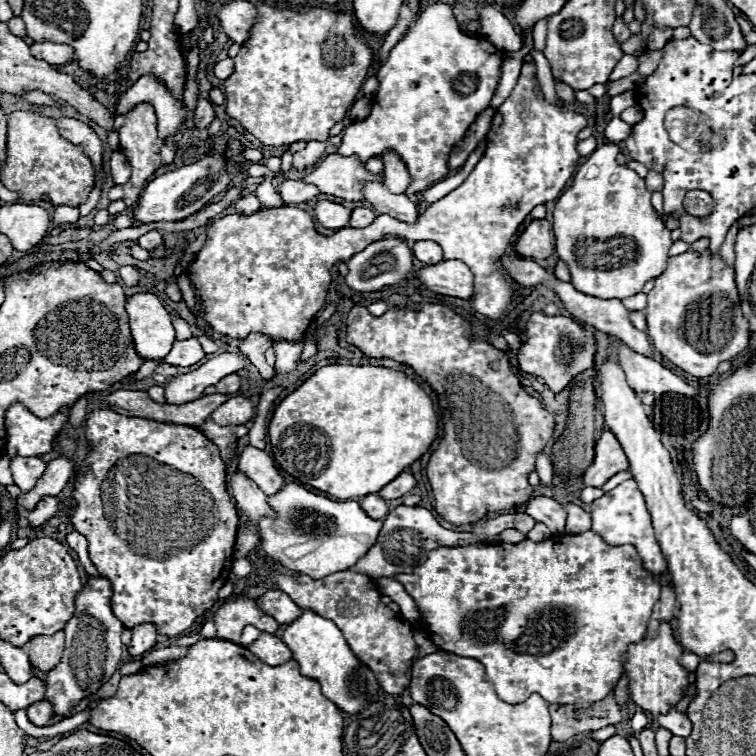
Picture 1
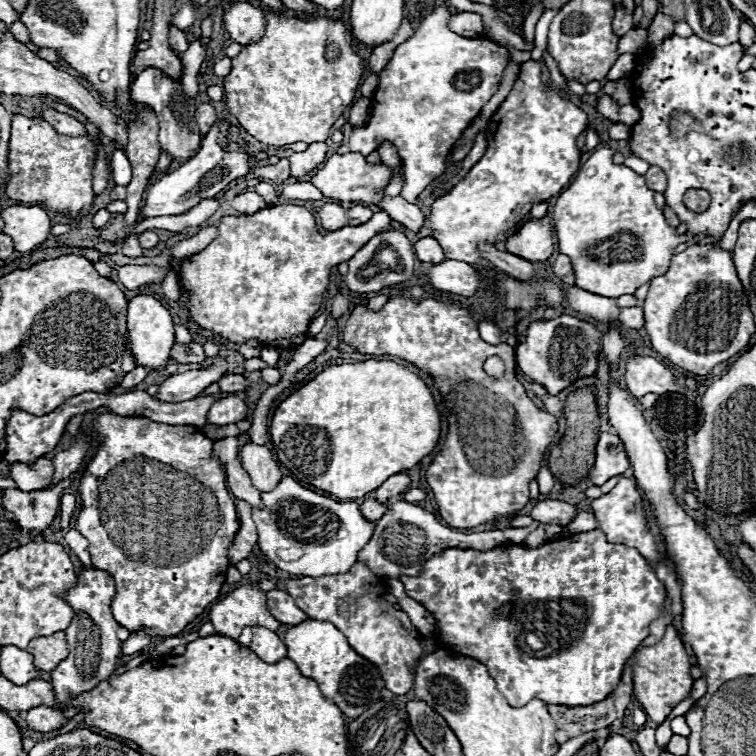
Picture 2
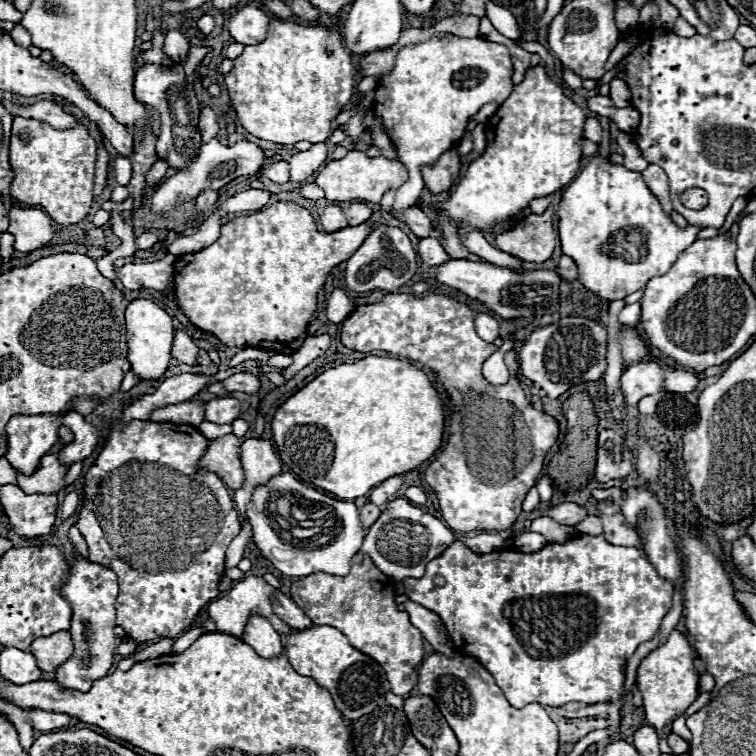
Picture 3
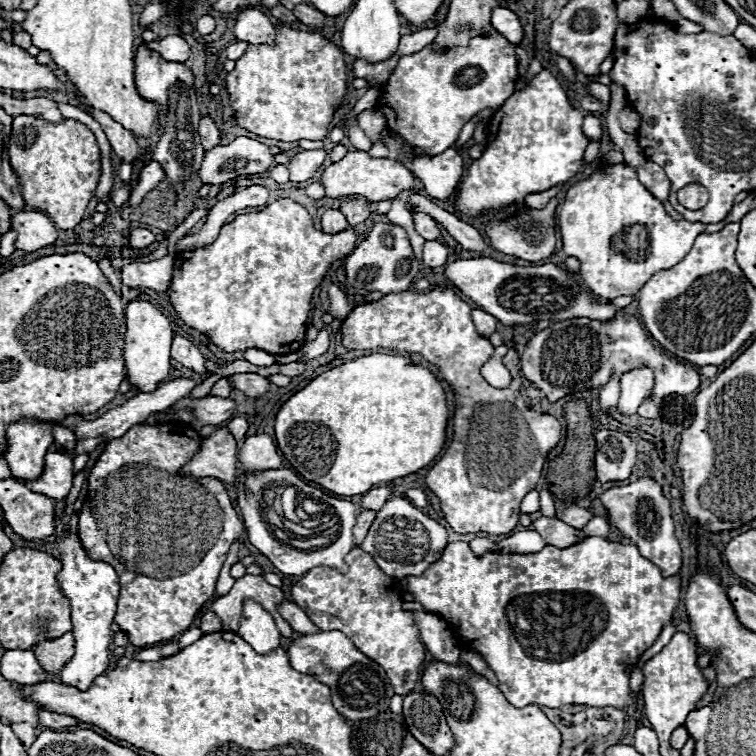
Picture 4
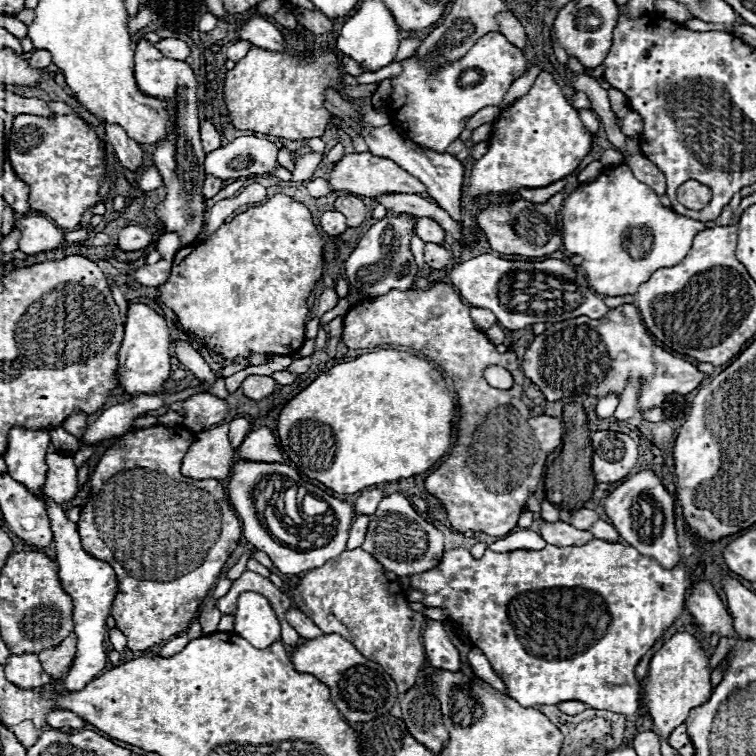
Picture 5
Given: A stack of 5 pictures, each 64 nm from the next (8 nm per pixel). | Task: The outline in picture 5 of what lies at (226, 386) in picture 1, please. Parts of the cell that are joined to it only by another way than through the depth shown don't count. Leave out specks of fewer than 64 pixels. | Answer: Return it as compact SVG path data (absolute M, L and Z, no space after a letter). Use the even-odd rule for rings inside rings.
M250 374L242 380L242 392L252 398L252 400L262 400L266 396L270 396L274 392L278 384L270 378L270 376L258 376L258 374Z

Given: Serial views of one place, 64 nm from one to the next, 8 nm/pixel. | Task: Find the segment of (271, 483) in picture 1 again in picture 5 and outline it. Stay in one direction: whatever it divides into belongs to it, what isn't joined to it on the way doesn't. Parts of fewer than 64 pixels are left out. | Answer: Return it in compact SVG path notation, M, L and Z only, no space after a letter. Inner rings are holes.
M258 428L252 430L242 446L238 448L238 458L240 460L256 460L256 462L268 462L268 464L282 464L286 462L284 454L278 448L276 436L268 428Z

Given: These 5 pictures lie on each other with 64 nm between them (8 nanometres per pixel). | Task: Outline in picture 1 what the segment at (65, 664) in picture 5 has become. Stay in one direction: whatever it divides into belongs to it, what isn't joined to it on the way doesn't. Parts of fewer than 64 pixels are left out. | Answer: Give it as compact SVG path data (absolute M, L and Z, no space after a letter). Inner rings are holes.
M56 632L52 636L36 636L22 646L22 650L30 656L30 664L36 670L50 672L58 664L64 652L64 632Z

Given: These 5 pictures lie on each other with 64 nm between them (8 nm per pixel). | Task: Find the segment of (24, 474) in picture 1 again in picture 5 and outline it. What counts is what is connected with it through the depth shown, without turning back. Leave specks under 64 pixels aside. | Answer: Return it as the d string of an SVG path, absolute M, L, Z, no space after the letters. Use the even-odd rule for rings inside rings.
M58 452L46 456L48 476L42 486L42 492L52 498L56 504L70 502L76 496L76 472L72 456L62 456Z

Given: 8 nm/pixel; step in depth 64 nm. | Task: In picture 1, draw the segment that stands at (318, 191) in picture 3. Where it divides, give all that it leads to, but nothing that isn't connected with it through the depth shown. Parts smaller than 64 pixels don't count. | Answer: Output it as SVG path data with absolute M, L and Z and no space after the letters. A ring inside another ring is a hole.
M286 180L280 186L280 196L282 196L282 200L284 200L286 206L308 202L316 194L318 194L318 188L314 188L312 184L302 184L298 180Z

